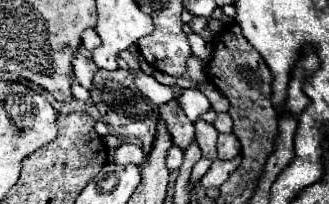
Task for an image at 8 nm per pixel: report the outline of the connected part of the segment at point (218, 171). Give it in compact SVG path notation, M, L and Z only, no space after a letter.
M238 154L236 158L232 158L232 160L214 160L212 168L204 174L204 178L200 180L200 184L202 184L204 188L220 186L220 184L228 178L228 174L230 174L234 168L238 168L240 160L242 160L242 158L240 158L240 154Z

